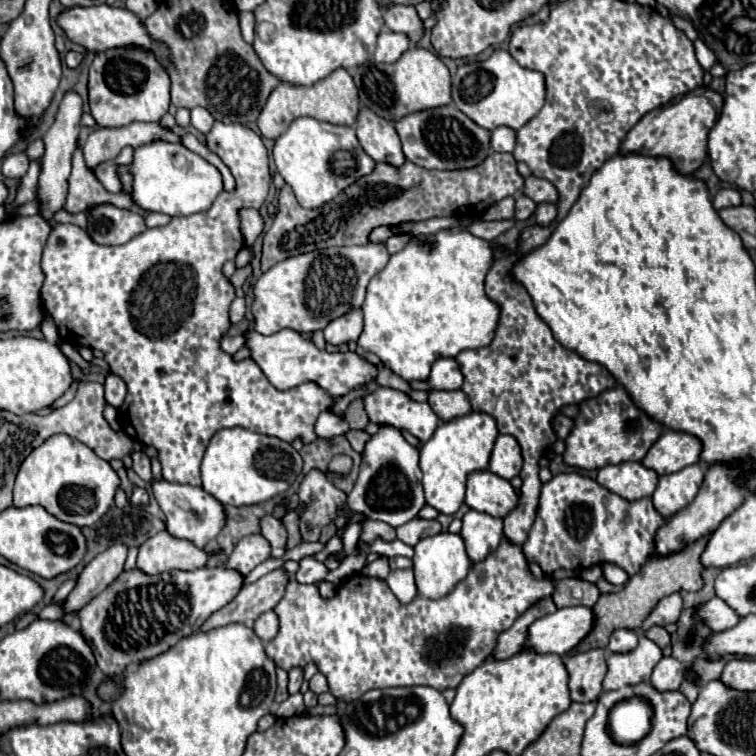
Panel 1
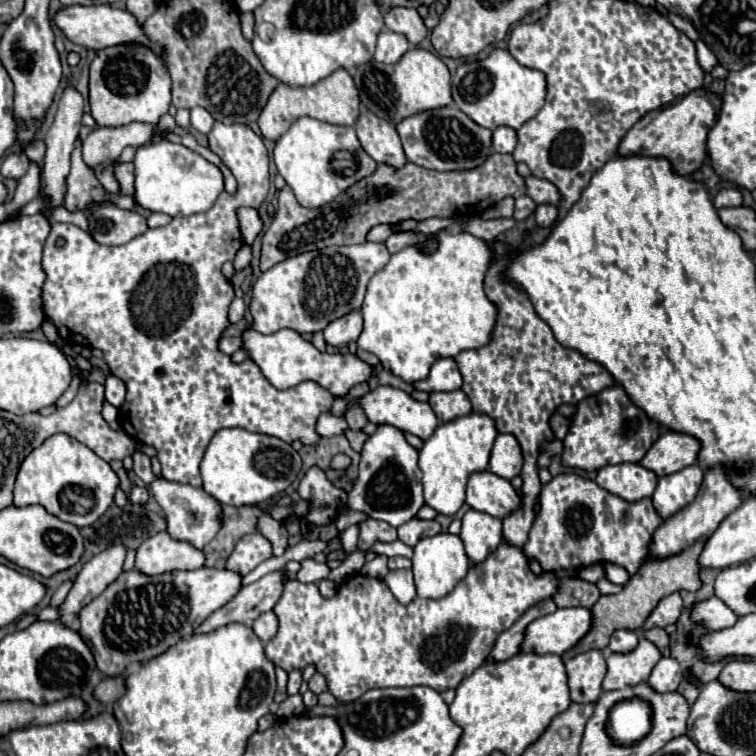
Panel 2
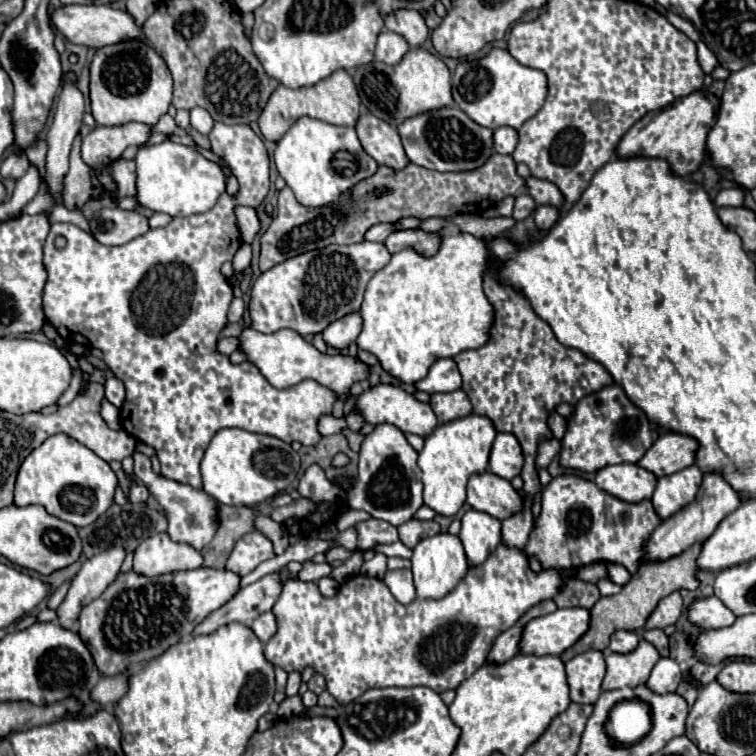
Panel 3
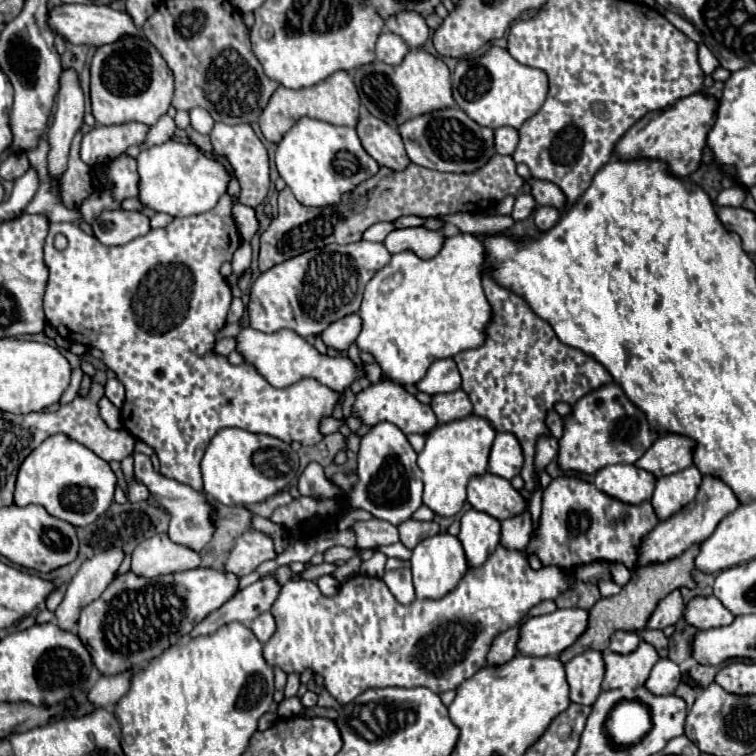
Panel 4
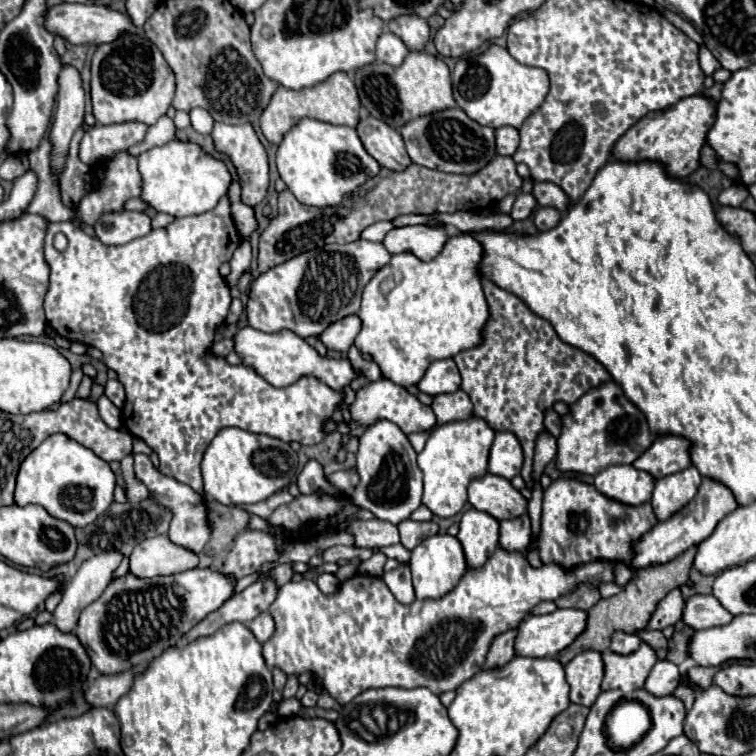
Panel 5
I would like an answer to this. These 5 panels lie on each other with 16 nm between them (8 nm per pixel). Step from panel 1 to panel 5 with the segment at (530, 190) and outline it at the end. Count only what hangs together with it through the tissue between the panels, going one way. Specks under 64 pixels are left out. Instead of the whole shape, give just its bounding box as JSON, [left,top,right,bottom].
[534,182,572,212]

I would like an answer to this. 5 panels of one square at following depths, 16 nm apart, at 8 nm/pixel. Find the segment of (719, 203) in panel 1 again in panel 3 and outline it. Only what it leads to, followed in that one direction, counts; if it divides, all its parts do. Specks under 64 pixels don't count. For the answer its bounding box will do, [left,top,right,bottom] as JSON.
[716,186,744,206]

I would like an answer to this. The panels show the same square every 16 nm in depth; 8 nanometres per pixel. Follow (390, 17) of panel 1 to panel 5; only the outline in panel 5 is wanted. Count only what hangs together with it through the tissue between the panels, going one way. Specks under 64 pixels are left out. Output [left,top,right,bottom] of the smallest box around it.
[388,16,430,50]

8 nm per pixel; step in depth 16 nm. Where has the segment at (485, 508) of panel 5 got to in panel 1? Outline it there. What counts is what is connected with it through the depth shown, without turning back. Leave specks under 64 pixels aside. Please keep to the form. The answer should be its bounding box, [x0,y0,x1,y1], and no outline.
[466,470,518,518]

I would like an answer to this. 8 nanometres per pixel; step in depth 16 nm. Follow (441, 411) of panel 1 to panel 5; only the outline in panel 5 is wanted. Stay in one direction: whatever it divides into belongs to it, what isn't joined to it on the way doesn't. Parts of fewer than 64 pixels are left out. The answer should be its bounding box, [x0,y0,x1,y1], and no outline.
[432,390,472,424]

